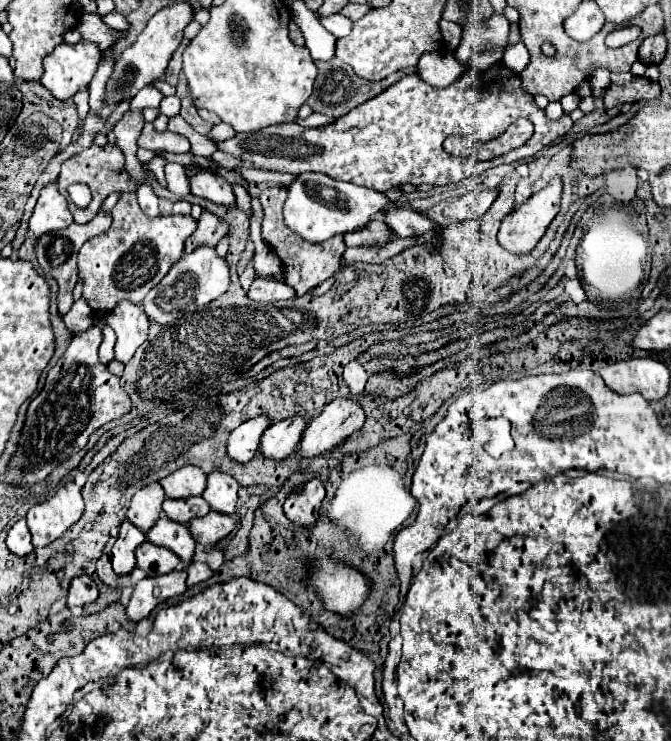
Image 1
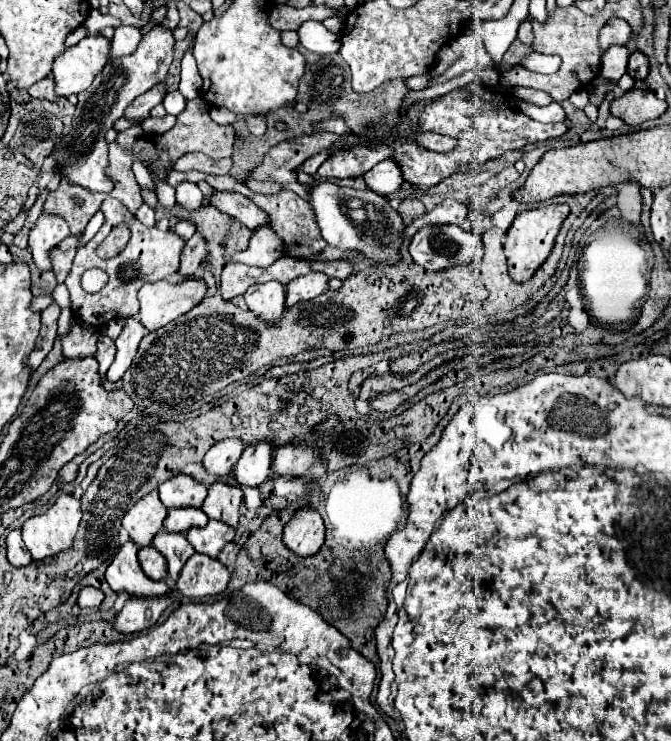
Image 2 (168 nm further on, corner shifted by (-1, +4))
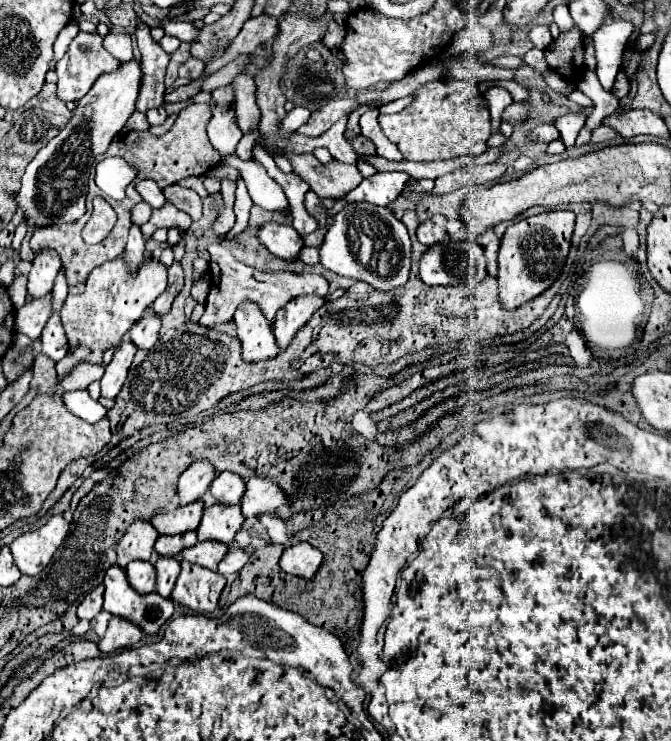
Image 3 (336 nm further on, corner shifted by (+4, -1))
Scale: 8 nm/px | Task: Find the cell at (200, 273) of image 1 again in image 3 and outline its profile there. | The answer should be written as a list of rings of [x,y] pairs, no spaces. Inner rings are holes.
[[[148,308],[148,312],[130,330],[130,340],[138,344],[138,348],[150,350],[158,340],[160,324],[162,324],[162,316],[156,316],[156,312],[150,312]]]

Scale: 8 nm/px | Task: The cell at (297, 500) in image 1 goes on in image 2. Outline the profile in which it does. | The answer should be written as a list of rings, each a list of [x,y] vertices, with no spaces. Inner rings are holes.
[[[301,509],[297,515],[287,523],[283,533],[283,543],[289,551],[297,557],[311,557],[315,555],[325,541],[325,527],[319,511],[315,509]]]

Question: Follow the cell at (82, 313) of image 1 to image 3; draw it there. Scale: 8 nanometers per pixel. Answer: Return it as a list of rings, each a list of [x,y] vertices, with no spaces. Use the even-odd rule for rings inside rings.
[[[80,362],[80,364],[76,364],[76,366],[60,380],[60,388],[62,388],[62,390],[88,388],[88,384],[92,384],[94,380],[100,380],[102,374],[104,374],[104,366],[102,366],[102,364]]]

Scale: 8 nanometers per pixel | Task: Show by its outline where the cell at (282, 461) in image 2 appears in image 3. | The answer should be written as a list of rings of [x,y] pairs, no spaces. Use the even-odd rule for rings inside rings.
[[[256,474],[246,482],[242,512],[246,518],[270,512],[278,514],[282,520],[288,520],[292,516],[292,506],[288,500],[288,494],[280,488],[280,484],[274,478]]]

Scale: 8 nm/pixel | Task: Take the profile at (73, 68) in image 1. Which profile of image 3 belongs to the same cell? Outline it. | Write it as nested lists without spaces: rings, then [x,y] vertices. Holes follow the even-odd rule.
[[[80,32],[80,36],[76,36],[66,52],[66,56],[62,60],[56,62],[56,74],[58,74],[58,98],[62,102],[68,100],[80,100],[96,82],[96,78],[104,72],[112,72],[120,66],[120,60],[116,60],[104,46],[102,46],[102,36],[98,34],[86,34]]]

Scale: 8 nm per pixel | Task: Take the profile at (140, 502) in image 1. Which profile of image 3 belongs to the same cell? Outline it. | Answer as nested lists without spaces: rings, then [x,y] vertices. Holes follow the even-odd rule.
[[[146,518],[134,520],[126,528],[120,542],[116,544],[118,564],[122,568],[126,568],[126,564],[132,562],[132,560],[150,560],[156,538],[158,538],[158,532],[150,524],[150,520],[146,520]]]

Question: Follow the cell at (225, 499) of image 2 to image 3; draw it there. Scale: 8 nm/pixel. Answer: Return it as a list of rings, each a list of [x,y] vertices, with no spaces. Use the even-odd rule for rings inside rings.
[[[212,504],[204,508],[204,516],[196,534],[198,540],[218,540],[230,544],[236,532],[242,528],[242,522],[244,522],[244,514],[240,504],[234,506]]]

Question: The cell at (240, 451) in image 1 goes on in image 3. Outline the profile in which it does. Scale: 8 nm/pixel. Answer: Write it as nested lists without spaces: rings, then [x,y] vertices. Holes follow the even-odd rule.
[[[196,460],[190,464],[178,480],[178,496],[180,504],[188,504],[190,500],[198,500],[210,488],[216,476],[214,466],[208,460]]]

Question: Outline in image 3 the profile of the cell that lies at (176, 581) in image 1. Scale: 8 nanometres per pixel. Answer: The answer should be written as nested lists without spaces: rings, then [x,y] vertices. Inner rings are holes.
[[[112,616],[104,638],[98,642],[98,648],[102,652],[116,652],[122,648],[132,648],[136,642],[140,642],[142,636],[144,632],[136,624],[120,616]]]

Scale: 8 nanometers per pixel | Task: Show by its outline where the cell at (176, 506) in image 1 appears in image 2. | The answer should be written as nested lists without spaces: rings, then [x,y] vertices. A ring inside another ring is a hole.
[[[185,507],[185,509],[171,509],[165,519],[165,531],[169,533],[185,533],[189,527],[205,527],[209,517],[201,509]]]

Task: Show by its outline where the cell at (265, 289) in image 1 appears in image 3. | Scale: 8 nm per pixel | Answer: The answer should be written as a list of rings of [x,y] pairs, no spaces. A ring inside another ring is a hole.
[[[252,300],[242,302],[234,314],[238,326],[238,338],[242,340],[242,358],[248,362],[266,360],[280,352],[272,324],[260,310],[260,306]]]

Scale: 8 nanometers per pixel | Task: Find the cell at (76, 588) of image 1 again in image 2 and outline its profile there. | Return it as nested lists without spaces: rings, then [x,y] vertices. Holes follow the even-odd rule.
[[[85,587],[81,591],[83,591],[83,593],[79,593],[79,607],[81,609],[97,609],[105,599],[105,593],[101,589]]]

